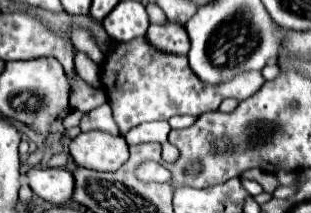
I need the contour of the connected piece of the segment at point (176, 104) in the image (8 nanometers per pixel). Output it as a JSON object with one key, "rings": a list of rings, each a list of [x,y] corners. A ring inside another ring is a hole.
{"rings":[[[146,36],[136,38],[128,44],[114,44],[110,54],[106,54],[106,62],[102,64],[102,84],[108,92],[110,106],[114,112],[114,120],[120,126],[120,134],[126,134],[126,130],[150,122],[150,120],[170,120],[176,114],[188,114],[188,116],[202,116],[204,112],[218,110],[220,102],[224,98],[238,98],[244,100],[252,96],[256,90],[262,88],[264,76],[260,70],[242,72],[234,80],[224,82],[220,86],[210,86],[200,82],[196,74],[188,66],[186,56],[166,54],[156,50]]]}

